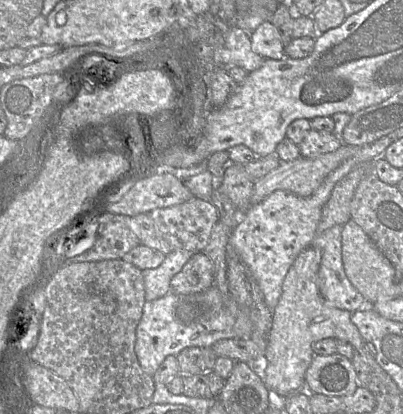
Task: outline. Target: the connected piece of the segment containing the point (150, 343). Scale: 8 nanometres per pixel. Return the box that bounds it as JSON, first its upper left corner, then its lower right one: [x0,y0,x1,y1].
[135,286,252,377]

